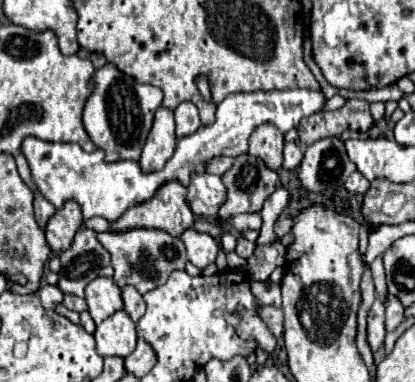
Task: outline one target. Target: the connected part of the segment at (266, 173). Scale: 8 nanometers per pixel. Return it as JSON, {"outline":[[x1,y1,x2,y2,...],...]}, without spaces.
{"outline":[[251,156,235,158,233,168,223,174,223,184,227,188,227,200,217,212,219,220,229,220,243,212,259,212,265,198,281,186,277,172]]}

